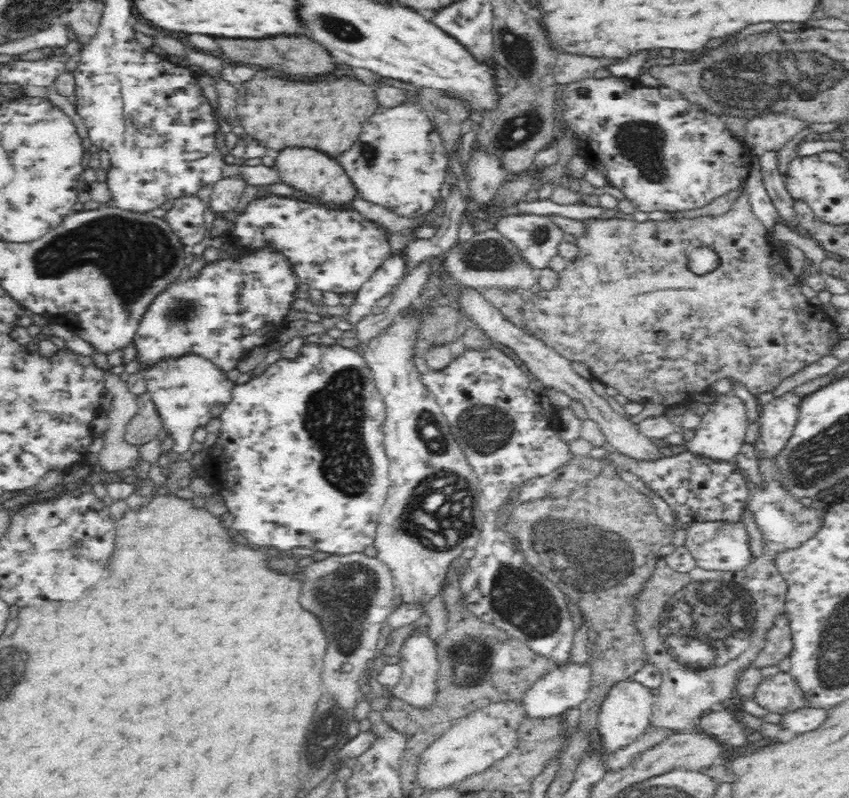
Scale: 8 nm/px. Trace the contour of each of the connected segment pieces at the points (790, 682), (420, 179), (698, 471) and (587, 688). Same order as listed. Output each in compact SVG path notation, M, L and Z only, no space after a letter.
M779 672L765 678L755 695L755 702L768 712L784 715L810 707L811 700L799 686L795 676L788 672Z
M412 100L398 106L384 108L382 112L368 118L368 122L364 122L364 132L360 134L358 142L350 150L342 152L338 158L352 178L358 196L407 218L421 217L436 208L442 184L445 183L449 159L440 131L428 117L426 109Z
M690 451L667 455L656 462L637 462L619 452L609 452L607 458L618 468L636 475L658 493L672 508L676 519L685 526L710 519L738 521L750 497L747 479L731 461L716 460Z
M566 659L565 663L558 664L552 670L546 672L542 678L534 681L534 686L521 691L520 700L524 702L524 708L528 710L528 716L542 718L562 716L568 708L576 708L582 705L591 694L593 684L593 669L587 662L576 664Z

